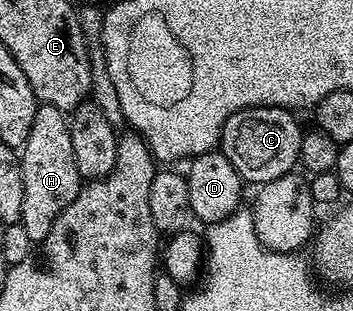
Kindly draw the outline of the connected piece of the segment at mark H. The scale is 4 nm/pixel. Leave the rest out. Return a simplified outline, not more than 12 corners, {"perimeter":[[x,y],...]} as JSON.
{"perimeter":[[40,104],[19,153],[34,242],[78,198],[69,117]]}

